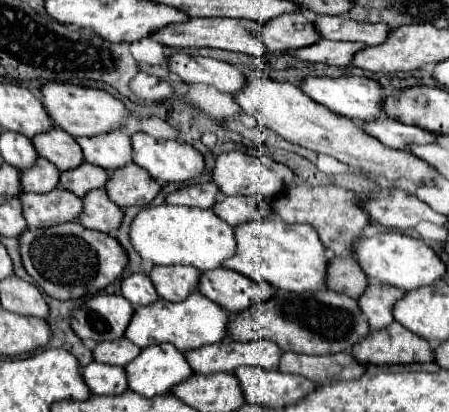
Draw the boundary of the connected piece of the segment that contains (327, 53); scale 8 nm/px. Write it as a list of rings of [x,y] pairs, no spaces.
[[[320,40],[320,44],[314,44],[314,48],[300,48],[300,52],[286,52],[286,54],[304,62],[322,62],[322,64],[334,64],[344,68],[350,66],[352,56],[364,46],[366,44],[358,44],[358,42]]]

